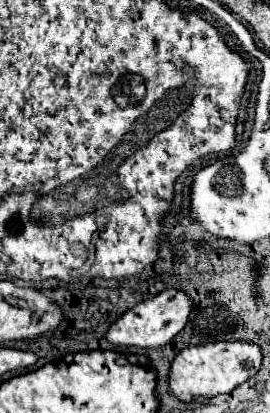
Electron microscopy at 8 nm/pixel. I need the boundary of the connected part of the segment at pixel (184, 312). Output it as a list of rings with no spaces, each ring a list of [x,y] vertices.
[[[164,290],[152,300],[136,304],[132,310],[124,312],[108,330],[106,340],[116,346],[136,346],[136,348],[160,348],[168,344],[188,322],[192,310],[192,300],[182,290]]]

